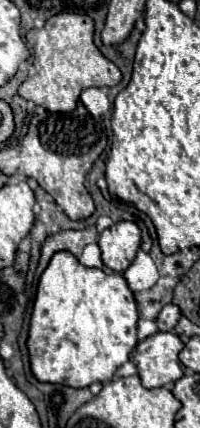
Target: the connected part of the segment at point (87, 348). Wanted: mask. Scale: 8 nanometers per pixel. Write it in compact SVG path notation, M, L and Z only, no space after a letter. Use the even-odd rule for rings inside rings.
M54 253L50 265L44 269L38 281L38 291L30 317L26 347L30 355L32 375L38 381L70 385L74 389L88 387L96 381L100 383L110 381L116 369L130 359L130 353L138 343L136 323L138 323L136 301L120 273L84 267L72 253Z

